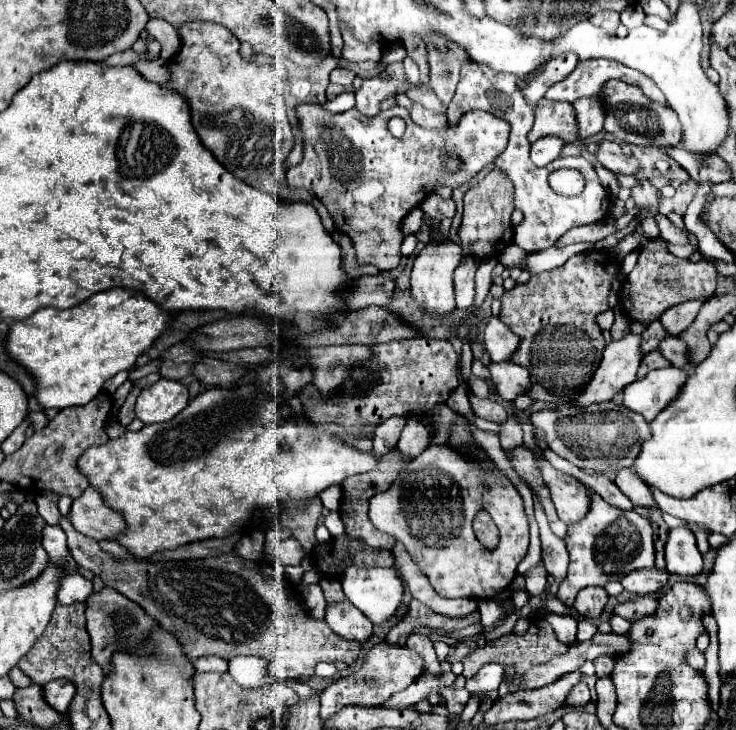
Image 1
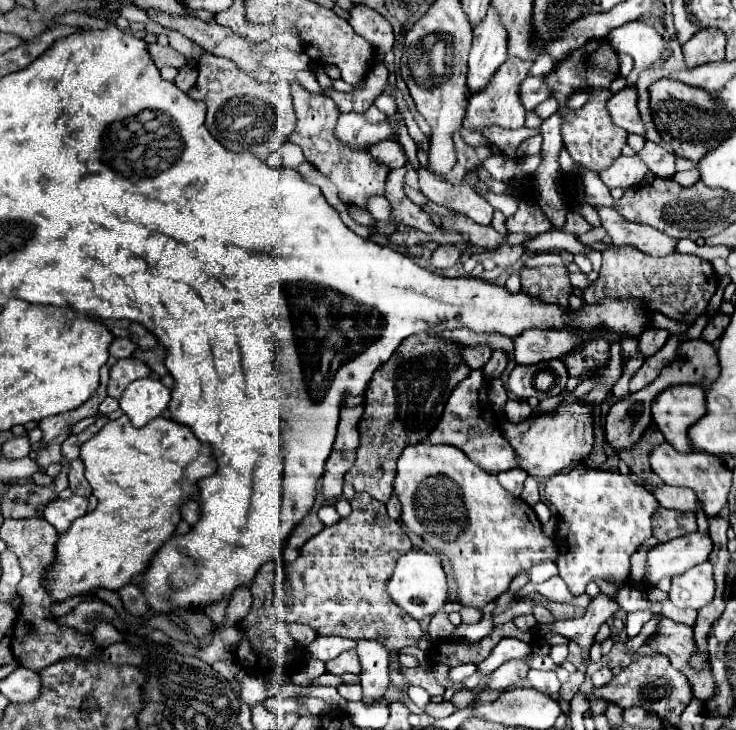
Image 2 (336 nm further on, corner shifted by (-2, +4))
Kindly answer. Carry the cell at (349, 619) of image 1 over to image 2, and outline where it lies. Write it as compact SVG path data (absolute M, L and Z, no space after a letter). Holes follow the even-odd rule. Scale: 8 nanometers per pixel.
M358 639L356 653L360 657L360 685L362 685L362 701L376 701L382 699L388 685L388 651L378 641Z

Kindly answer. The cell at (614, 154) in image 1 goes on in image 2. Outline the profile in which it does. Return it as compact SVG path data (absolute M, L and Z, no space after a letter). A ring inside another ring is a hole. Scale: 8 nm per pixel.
M648 141L646 147L638 155L644 159L644 163L648 165L648 169L654 175L658 175L658 177L674 177L674 173L676 173L674 163L676 163L678 157L674 153L666 151L664 147L660 147L658 143Z

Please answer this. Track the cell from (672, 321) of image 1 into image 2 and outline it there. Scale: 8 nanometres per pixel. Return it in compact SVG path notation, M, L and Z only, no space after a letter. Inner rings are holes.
M650 329L638 339L638 351L644 357L652 357L658 349L662 349L662 345L668 341L668 337L670 337L670 333L664 329Z

